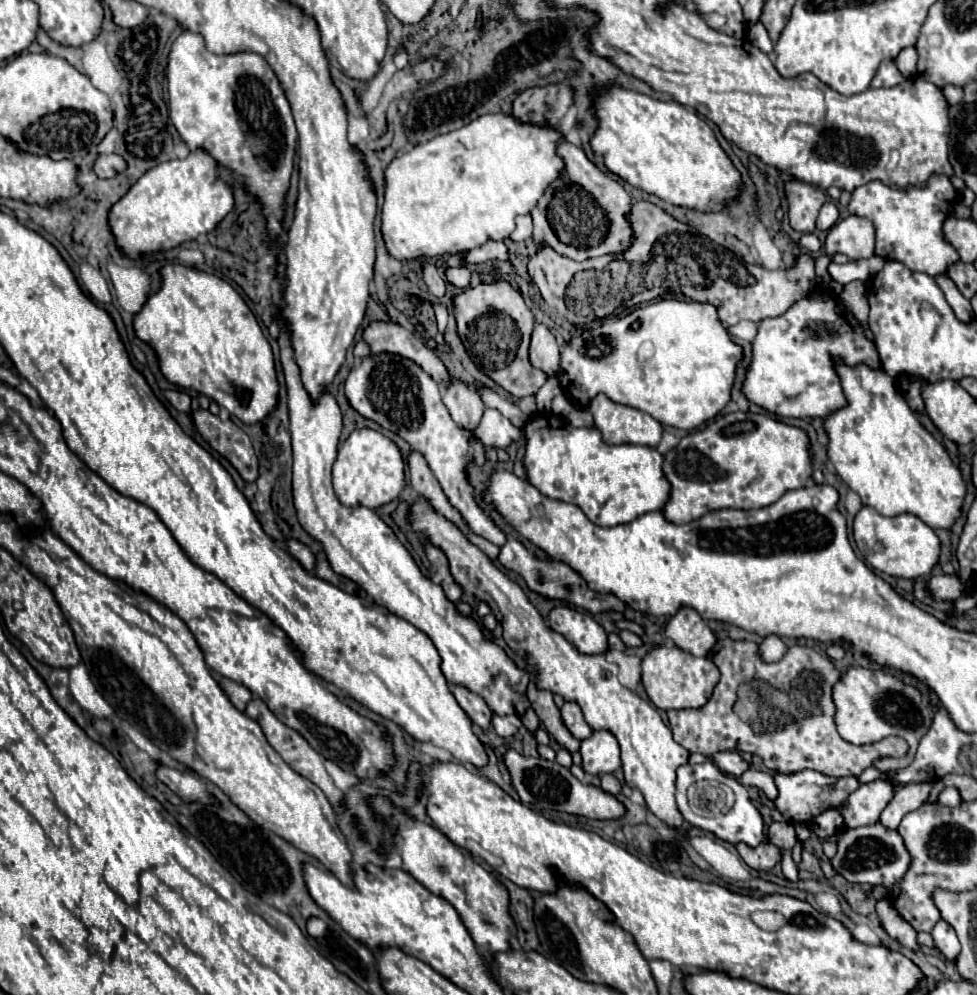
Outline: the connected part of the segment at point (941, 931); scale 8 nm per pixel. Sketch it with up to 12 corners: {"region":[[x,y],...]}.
{"region":[[939,920],[931,932],[947,960],[961,952],[955,930]]}

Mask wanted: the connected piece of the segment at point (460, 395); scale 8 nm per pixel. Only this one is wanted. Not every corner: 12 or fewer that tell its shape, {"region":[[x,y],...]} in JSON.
{"region":[[451,382],[443,402],[457,426],[477,428],[485,410],[477,390]]}

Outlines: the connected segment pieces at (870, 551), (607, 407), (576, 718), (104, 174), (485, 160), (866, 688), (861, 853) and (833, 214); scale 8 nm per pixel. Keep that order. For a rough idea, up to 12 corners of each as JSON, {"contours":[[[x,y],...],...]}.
{"contours":[[[863,506],[853,538],[875,570],[927,576],[939,536],[907,512]],[[597,394],[587,408],[607,444],[655,448],[663,426]],[[565,702],[561,716],[571,734],[579,740],[591,736],[577,702]],[[99,154],[93,170],[99,178],[113,178],[125,170],[119,154]],[[485,114],[385,170],[397,260],[505,240],[561,176],[549,124]],[[849,668],[833,688],[851,744],[909,744],[931,726],[921,692],[883,670]],[[845,830],[831,864],[849,882],[891,888],[909,868],[897,830]],[[833,202],[817,216],[817,230],[829,230],[839,218]]]}

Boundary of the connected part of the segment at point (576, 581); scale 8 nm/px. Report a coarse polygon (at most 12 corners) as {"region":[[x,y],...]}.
{"region":[[519,540],[499,562],[551,600],[591,614],[625,610],[611,594],[589,590],[567,564],[541,560]]}

